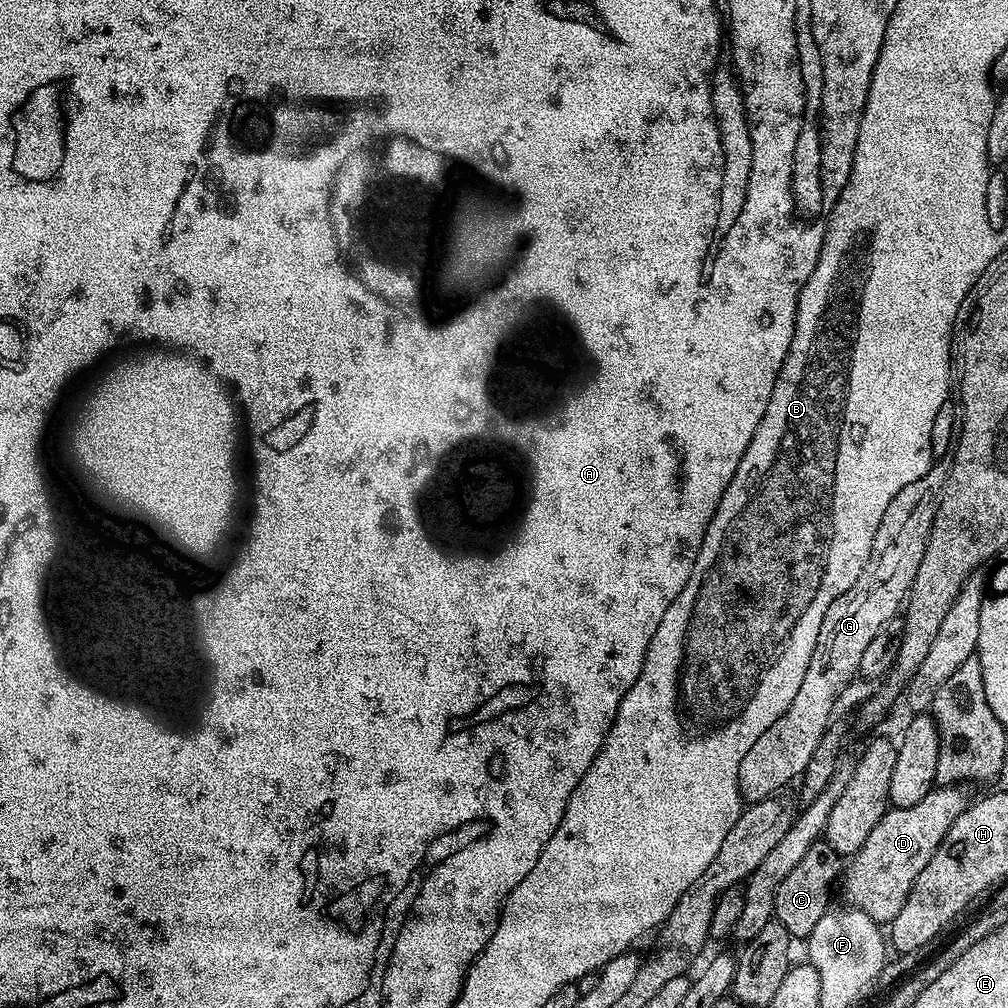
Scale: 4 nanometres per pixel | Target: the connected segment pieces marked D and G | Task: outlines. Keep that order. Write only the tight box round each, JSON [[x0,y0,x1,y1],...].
[[842,786,970,925],[740,463,948,801]]

